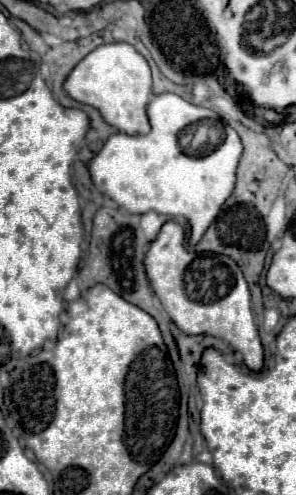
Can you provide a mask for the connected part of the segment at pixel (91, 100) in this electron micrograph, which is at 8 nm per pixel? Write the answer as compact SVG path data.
M129 43L99 45L83 57L63 83L65 93L85 105L95 107L101 117L127 135L145 135L151 127L147 121L147 103L151 101L151 71L143 55Z

